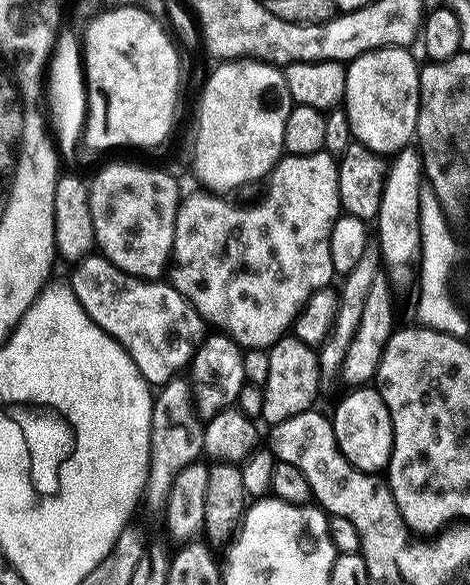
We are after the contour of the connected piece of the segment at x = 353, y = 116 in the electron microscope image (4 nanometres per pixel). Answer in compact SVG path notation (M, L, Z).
M379 47L347 64L342 109L348 115L352 138L366 149L391 157L413 142L420 108L420 67L406 47Z

